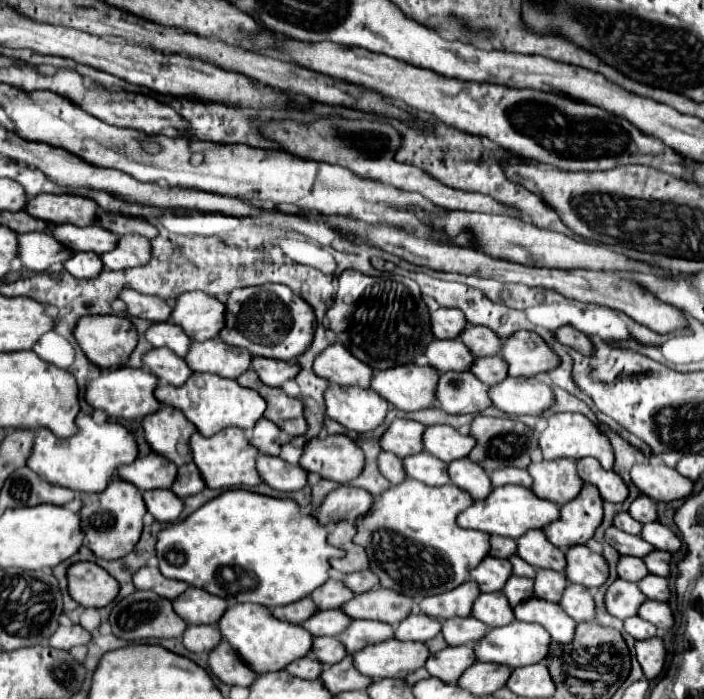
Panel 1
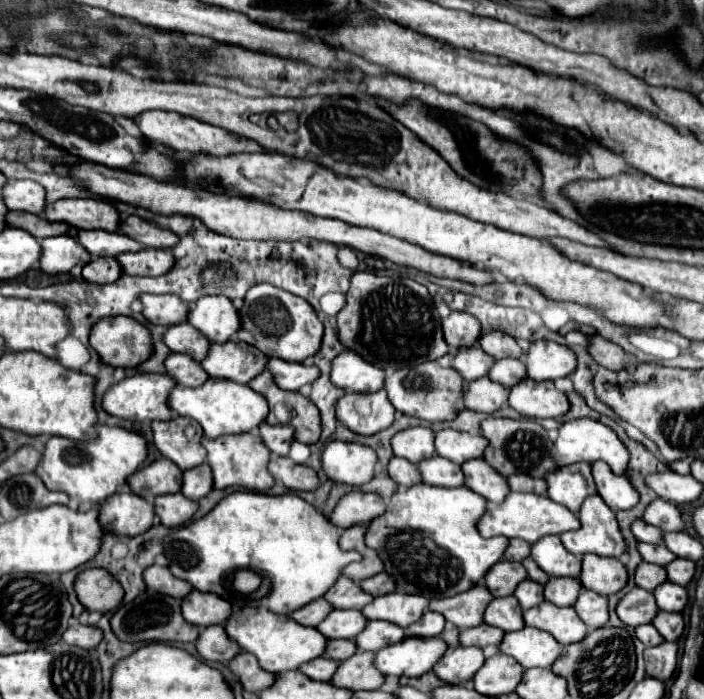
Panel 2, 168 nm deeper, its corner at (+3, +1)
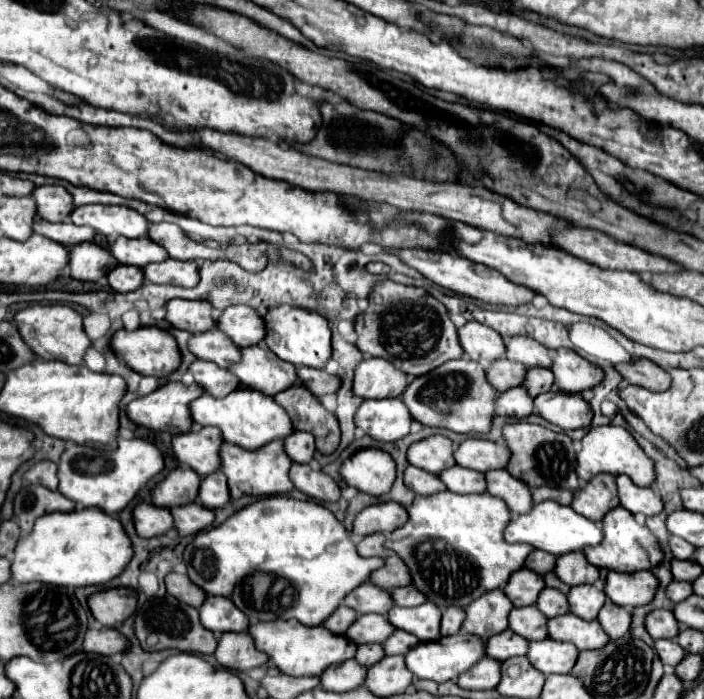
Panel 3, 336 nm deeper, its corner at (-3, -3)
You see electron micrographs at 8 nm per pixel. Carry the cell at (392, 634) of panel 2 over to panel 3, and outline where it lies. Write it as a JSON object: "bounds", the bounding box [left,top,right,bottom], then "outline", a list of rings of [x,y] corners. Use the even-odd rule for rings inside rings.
{"bounds":[383,628,419,656],"outline":[[[397,628],[397,630],[383,642],[383,652],[385,652],[387,656],[391,656],[391,654],[405,654],[405,652],[411,650],[417,642],[419,642],[419,640],[417,640],[413,634]]]}

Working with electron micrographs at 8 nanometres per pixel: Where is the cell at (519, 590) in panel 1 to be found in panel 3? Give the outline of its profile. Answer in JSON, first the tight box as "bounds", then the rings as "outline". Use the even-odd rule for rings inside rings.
{"bounds":[535,588,569,618],"outline":[[[545,588],[539,592],[537,596],[537,602],[535,606],[547,616],[547,618],[553,618],[553,616],[559,616],[559,614],[567,614],[569,612],[569,606],[567,606],[567,596],[555,588]]]}

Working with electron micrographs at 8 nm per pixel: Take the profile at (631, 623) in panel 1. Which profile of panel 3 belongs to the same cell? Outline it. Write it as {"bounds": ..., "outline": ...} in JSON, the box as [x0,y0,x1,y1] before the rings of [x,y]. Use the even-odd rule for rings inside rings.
{"bounds":[655,638,685,666],"outline":[[[659,638],[655,640],[655,652],[661,658],[661,662],[665,666],[675,666],[675,662],[679,662],[679,658],[683,658],[685,650],[675,642],[675,640],[667,640],[667,638]]]}

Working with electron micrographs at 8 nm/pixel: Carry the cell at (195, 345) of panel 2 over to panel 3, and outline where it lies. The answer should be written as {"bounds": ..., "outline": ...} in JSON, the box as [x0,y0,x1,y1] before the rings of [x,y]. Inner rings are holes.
{"bounds":[187,328,239,368],"outline":[[[217,328],[193,334],[187,342],[187,348],[195,358],[215,362],[221,368],[227,368],[231,362],[239,360],[239,348],[235,348],[233,342],[227,342],[227,338],[223,338]]]}

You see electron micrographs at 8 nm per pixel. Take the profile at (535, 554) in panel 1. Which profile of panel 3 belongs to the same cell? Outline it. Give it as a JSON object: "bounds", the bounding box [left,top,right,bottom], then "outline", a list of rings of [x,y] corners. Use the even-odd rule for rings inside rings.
{"bounds":[555,552,599,586],"outline":[[[567,552],[557,556],[555,574],[561,582],[569,586],[577,584],[593,584],[599,578],[599,568],[591,566],[581,552]]]}

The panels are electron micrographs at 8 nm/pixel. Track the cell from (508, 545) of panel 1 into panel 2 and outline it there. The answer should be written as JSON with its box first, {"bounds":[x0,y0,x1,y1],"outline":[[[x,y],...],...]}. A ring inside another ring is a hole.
{"bounds":[503,538,531,562],"outline":[[[513,538],[503,558],[505,558],[505,560],[521,562],[521,560],[525,560],[529,554],[531,554],[531,544],[529,544],[529,542],[521,542],[519,538]]]}

